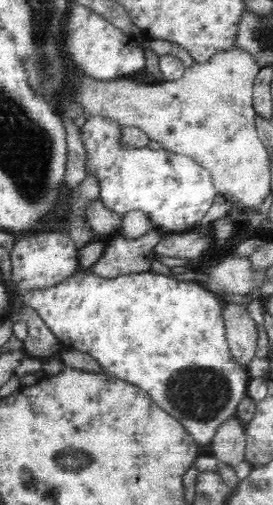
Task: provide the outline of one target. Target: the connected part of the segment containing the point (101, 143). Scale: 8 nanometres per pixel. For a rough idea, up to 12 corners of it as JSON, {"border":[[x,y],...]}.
{"border":[[120,124],[82,129],[109,212],[190,231],[216,201],[192,158],[126,147]]}

